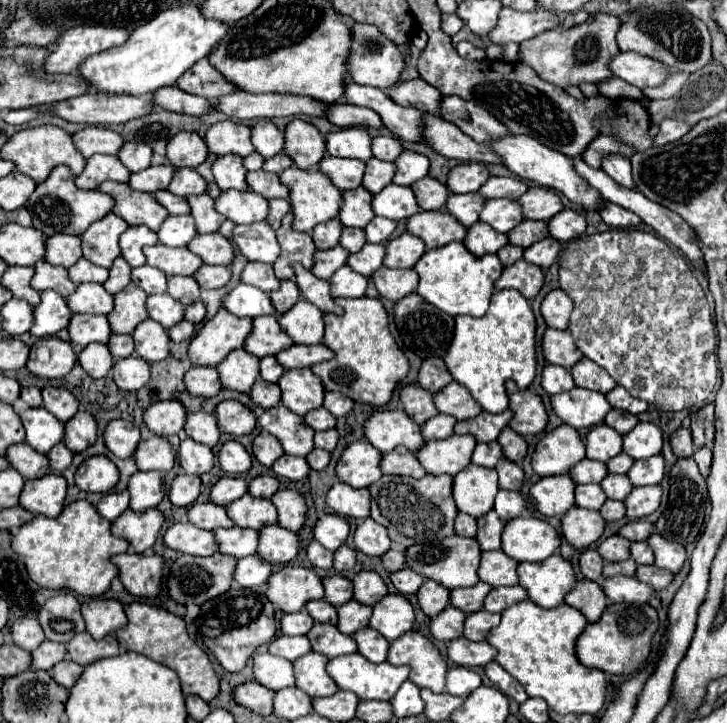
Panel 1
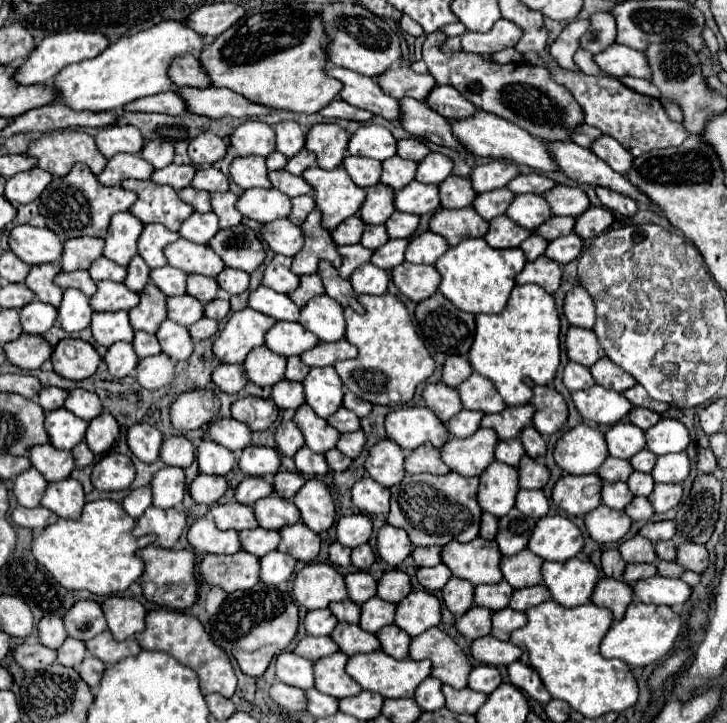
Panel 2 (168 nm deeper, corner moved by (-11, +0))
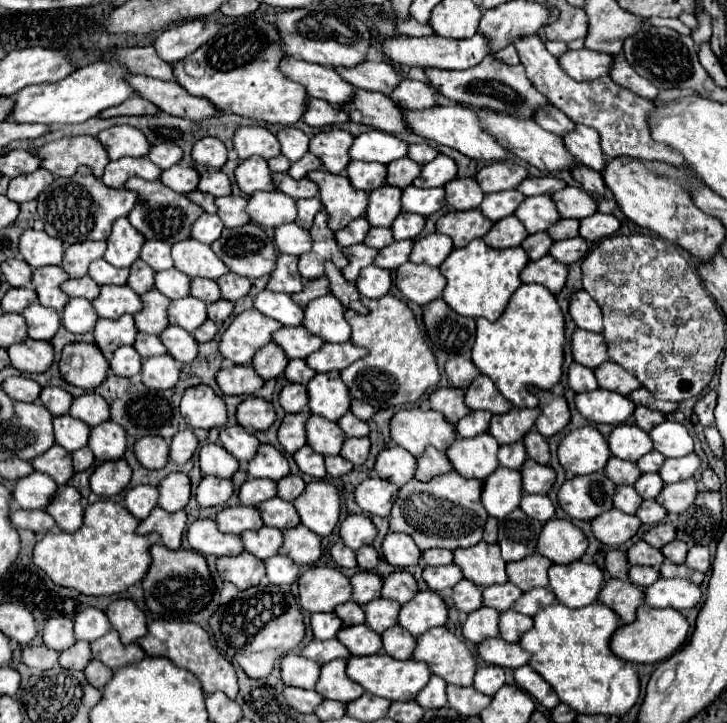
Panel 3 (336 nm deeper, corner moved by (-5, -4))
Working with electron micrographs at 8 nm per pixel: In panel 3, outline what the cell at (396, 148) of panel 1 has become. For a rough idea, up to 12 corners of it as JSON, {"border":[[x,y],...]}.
{"border":[[427,143],[409,145],[409,159],[427,165],[439,155]]}

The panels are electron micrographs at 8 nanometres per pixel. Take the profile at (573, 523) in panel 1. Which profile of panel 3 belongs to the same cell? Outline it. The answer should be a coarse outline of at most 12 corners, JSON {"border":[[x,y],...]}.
{"border":[[611,509],[591,521],[605,545],[623,545],[641,527],[635,515]]}

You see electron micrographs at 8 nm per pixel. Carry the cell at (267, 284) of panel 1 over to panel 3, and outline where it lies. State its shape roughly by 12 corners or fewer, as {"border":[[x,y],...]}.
{"border":[[279,255],[267,289],[297,293],[303,277],[299,257]]}

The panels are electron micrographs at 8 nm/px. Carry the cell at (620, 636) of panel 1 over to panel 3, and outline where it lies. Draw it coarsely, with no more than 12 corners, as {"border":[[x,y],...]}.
{"border":[[641,605],[611,637],[633,663],[671,657],[689,623],[677,609]]}

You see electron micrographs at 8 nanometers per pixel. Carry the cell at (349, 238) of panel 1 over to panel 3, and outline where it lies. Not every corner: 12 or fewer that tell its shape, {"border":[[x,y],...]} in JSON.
{"border":[[371,229],[365,243],[383,249],[393,243],[391,229]]}

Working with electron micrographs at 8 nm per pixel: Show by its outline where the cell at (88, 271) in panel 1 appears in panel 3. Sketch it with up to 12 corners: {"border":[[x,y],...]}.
{"border":[[105,259],[89,267],[97,285],[125,285],[129,269],[111,267]]}

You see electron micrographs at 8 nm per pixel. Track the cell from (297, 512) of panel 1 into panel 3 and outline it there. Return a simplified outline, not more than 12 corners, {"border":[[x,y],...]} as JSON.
{"border":[[329,481],[309,483],[293,505],[301,523],[327,537],[341,501]]}

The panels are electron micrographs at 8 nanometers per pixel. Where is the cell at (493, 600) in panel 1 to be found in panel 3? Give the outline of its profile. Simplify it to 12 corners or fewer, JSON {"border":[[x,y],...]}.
{"border":[[549,587],[531,589],[515,601],[513,609],[533,617],[557,603]]}

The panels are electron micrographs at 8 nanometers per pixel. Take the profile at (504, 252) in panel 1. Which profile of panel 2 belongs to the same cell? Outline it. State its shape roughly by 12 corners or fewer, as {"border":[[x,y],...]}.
{"border":[[531,235],[519,245],[527,261],[541,257],[547,241]]}

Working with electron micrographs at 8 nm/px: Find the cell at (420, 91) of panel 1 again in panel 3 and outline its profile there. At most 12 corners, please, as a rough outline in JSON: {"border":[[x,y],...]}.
{"border":[[385,61],[335,67],[353,87],[389,95],[401,77]]}

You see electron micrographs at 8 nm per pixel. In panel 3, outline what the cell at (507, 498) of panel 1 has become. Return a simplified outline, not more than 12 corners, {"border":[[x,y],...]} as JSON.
{"border":[[523,495],[521,509],[539,521],[555,517],[547,495]]}

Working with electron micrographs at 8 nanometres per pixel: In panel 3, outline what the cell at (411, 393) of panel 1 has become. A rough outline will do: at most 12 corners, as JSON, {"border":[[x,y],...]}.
{"border":[[441,387],[431,393],[431,409],[457,423],[469,415],[465,391]]}

